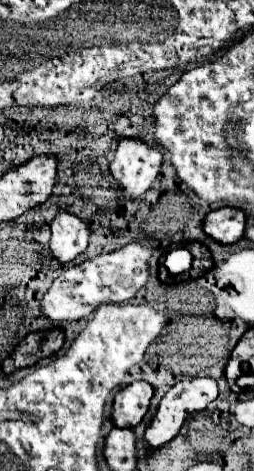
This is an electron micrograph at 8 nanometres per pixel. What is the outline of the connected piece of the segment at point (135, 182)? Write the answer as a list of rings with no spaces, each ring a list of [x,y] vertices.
[[[122,139],[110,163],[110,173],[124,191],[124,201],[134,201],[144,195],[160,173],[162,153],[150,149],[138,139]]]

